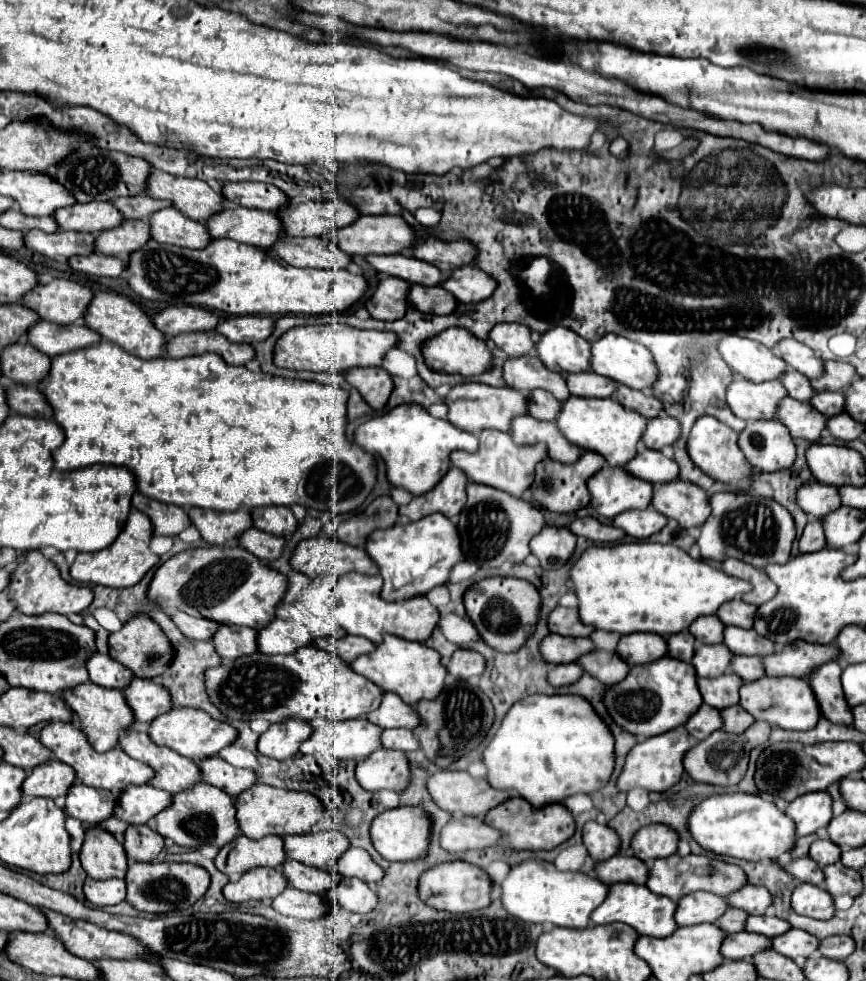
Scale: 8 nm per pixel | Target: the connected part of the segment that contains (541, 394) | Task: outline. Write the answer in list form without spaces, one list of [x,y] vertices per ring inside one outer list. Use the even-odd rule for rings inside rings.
[[[531,390],[529,392],[529,408],[527,412],[537,420],[555,420],[557,412],[561,410],[561,402],[545,390]]]

